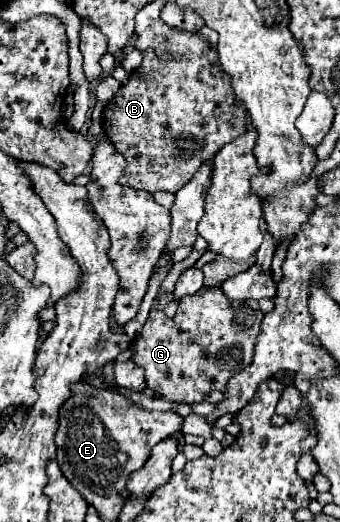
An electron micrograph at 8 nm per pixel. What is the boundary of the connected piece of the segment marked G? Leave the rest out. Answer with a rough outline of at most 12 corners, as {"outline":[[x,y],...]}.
{"outline":[[219,286],[159,296],[133,362],[201,402],[251,362],[263,312]]}

